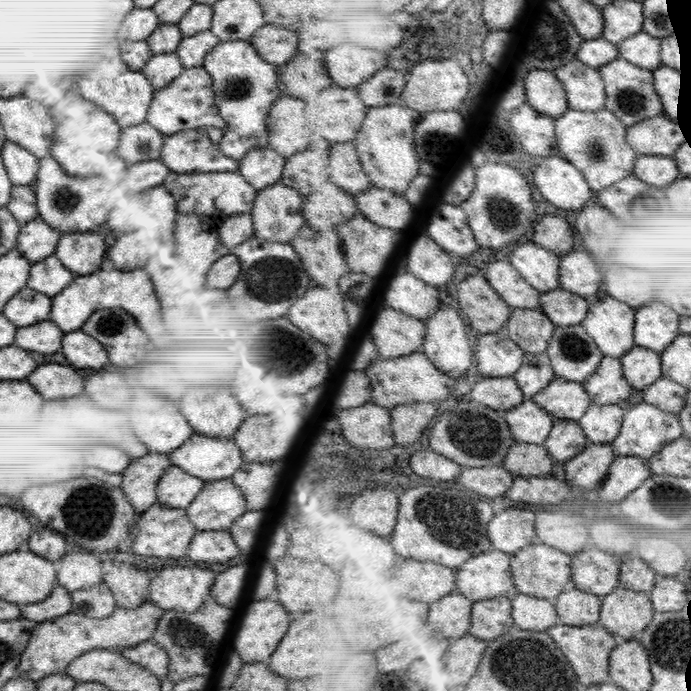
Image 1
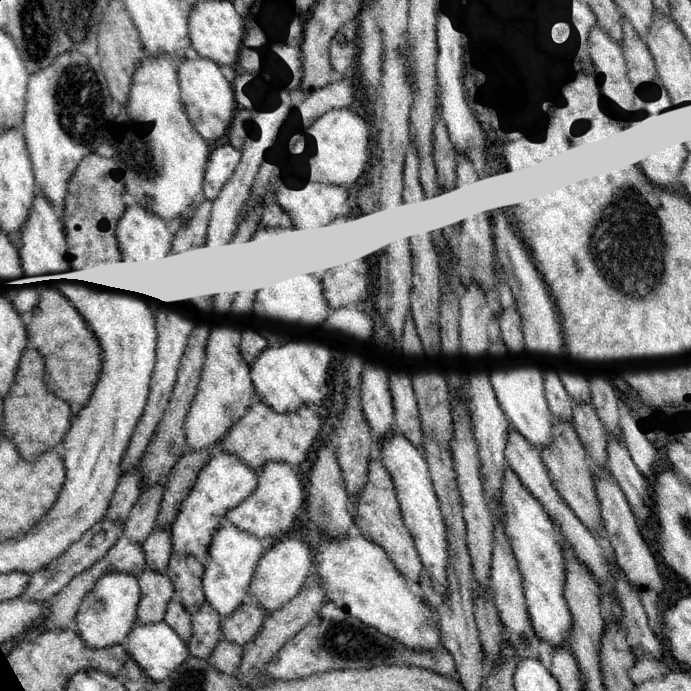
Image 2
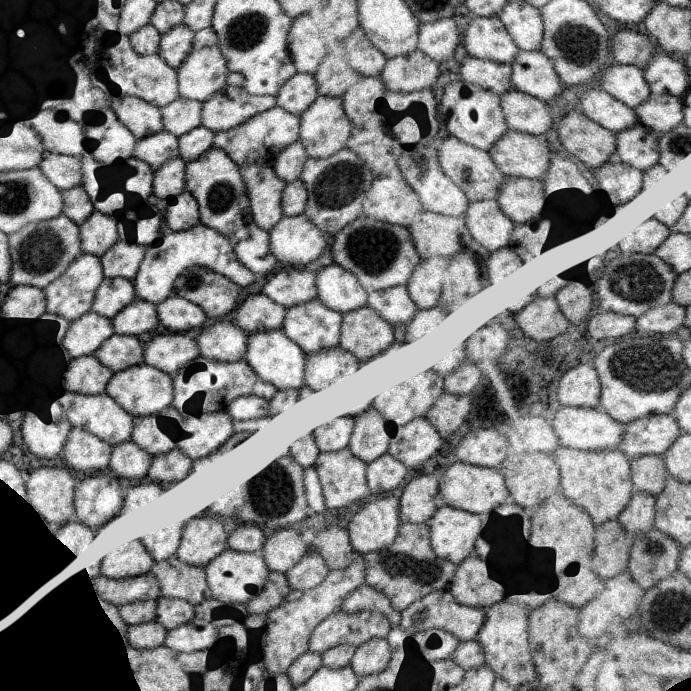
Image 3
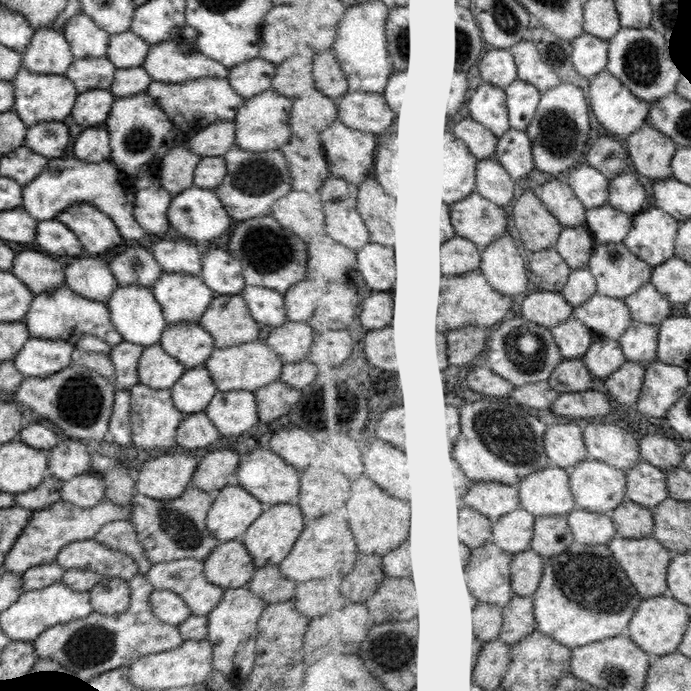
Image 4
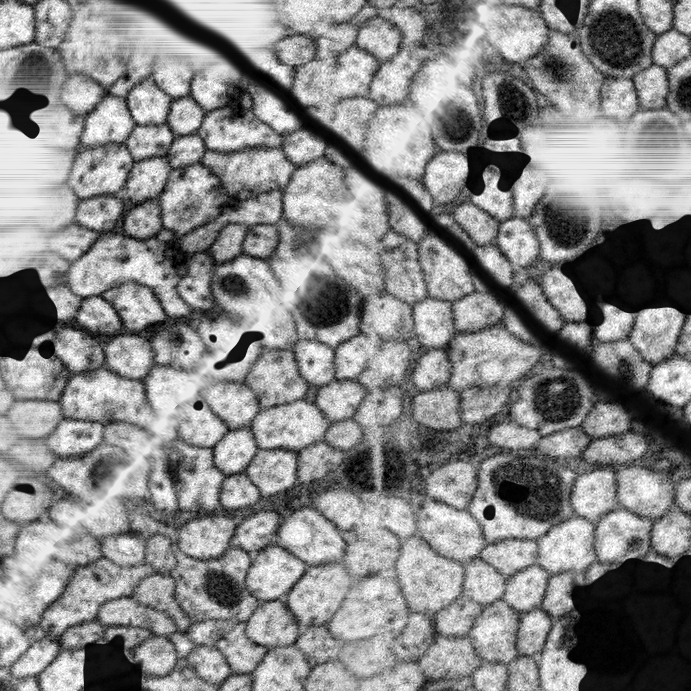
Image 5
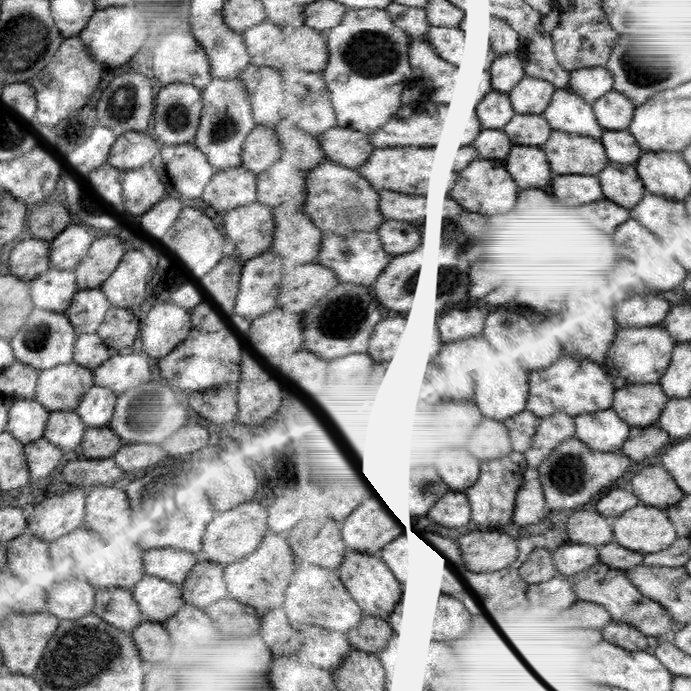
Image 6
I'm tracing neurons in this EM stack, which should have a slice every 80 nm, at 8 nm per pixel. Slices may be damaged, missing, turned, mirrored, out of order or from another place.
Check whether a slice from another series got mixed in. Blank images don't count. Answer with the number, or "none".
2

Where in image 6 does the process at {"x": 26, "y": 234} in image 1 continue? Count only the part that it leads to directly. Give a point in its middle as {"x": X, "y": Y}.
{"x": 624, "y": 185}

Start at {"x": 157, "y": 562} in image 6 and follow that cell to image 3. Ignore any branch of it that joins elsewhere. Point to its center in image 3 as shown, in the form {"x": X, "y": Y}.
{"x": 657, "y": 433}

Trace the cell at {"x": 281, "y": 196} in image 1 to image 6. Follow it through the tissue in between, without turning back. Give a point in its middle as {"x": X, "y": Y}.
{"x": 339, "y": 201}

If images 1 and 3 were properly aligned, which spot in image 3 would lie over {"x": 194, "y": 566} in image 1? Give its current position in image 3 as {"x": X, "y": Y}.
{"x": 375, "y": 497}

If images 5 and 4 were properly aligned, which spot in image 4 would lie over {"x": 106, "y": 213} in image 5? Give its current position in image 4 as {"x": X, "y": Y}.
{"x": 55, "y": 142}

